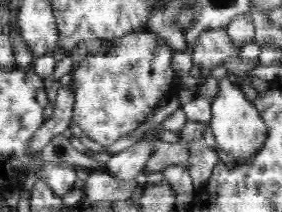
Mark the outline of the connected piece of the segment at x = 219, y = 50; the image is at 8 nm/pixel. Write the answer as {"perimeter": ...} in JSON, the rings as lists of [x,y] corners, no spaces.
{"perimeter":[[[224,27],[213,28],[212,30],[202,31],[196,44],[193,47],[191,60],[196,69],[223,65],[225,59],[237,56],[240,47],[233,44],[229,34]]]}

